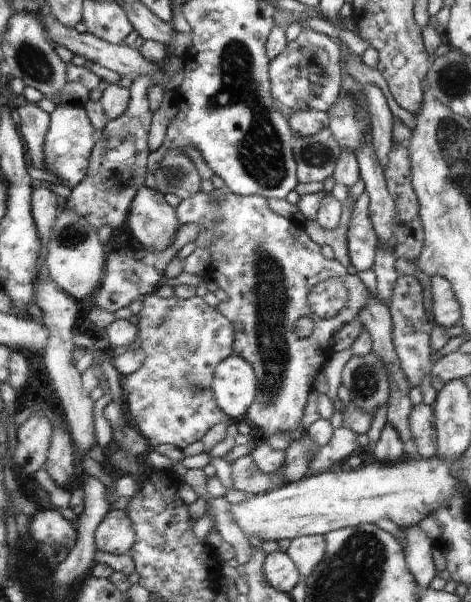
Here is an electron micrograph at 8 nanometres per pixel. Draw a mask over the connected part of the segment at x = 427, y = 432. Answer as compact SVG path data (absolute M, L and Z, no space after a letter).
M421 402L412 406L410 411L411 439L415 443L415 451L423 459L429 459L437 451L437 425L432 405Z

